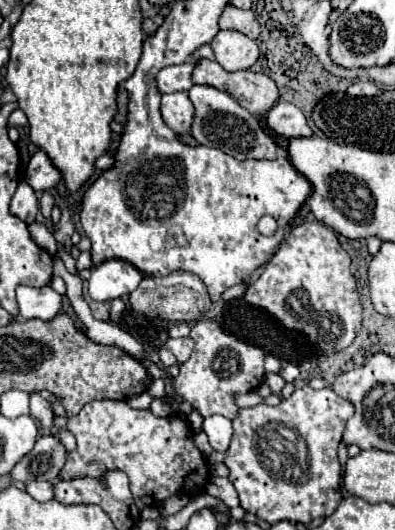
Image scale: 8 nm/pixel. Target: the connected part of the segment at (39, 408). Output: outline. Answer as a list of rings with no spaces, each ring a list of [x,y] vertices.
[[[33,393],[31,395],[31,417],[33,419],[37,419],[43,427],[53,427],[53,417],[55,417],[55,413],[53,413],[53,407],[51,407],[51,403],[45,399],[45,397],[41,397],[39,393]]]

